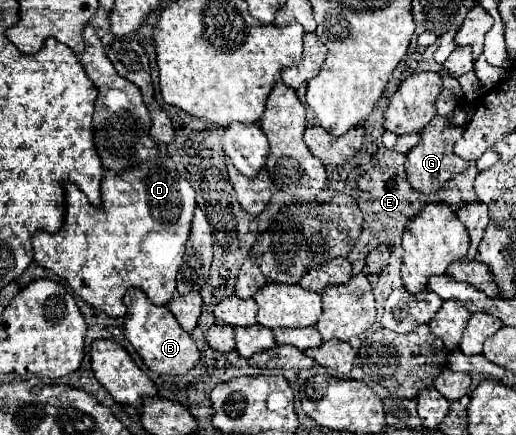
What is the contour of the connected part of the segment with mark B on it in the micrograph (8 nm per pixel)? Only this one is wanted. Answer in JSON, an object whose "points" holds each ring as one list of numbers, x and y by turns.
{"points":[[128,288,124,294,124,304,128,308,126,322,124,322,124,334,142,358,142,362,158,374,184,374,190,370,198,358,200,350,192,336,182,330,174,318,174,314,168,310,168,306,156,306,148,302,146,294,138,288]]}

